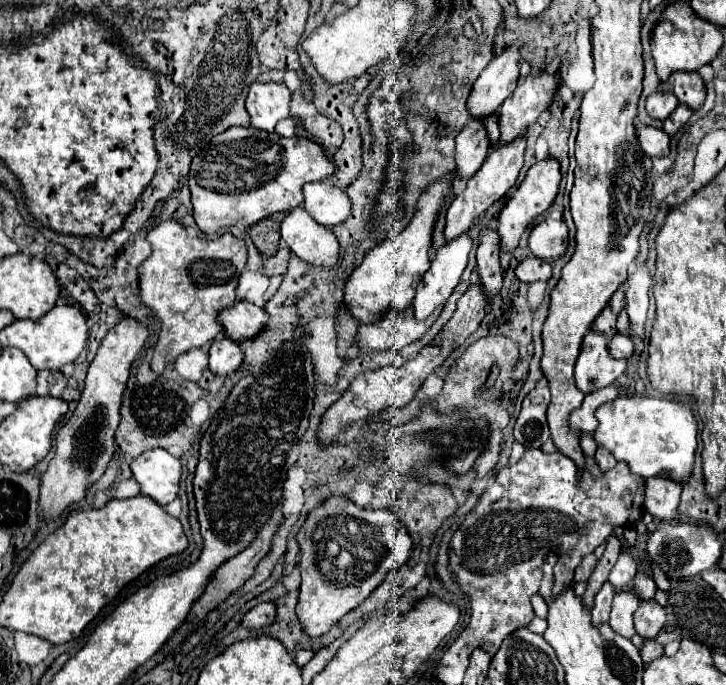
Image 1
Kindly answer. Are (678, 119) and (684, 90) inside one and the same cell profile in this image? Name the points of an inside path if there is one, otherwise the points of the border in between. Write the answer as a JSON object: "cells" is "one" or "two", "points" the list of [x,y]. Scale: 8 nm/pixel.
{"cells":"two","points":[[679,103],[688,104],[693,109],[693,112]]}

